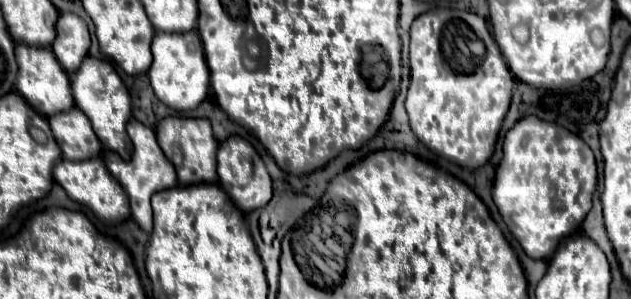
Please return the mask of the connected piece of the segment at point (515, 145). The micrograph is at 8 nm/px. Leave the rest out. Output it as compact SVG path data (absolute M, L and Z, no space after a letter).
M538 116L520 118L508 132L492 196L506 226L530 258L552 258L560 240L580 230L594 188L594 154L580 136Z

